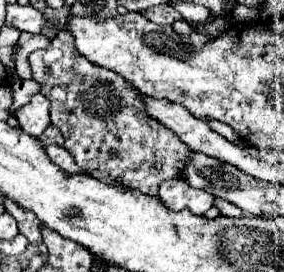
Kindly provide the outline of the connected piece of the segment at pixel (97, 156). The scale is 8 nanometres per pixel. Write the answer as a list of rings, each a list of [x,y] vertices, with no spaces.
[[[57,32],[49,48],[31,52],[29,64],[33,70],[33,80],[41,86],[41,94],[51,100],[51,124],[63,132],[65,148],[69,148],[69,152],[75,156],[81,172],[95,176],[101,182],[121,180],[125,186],[151,196],[157,194],[161,182],[181,178],[185,174],[185,164],[191,160],[191,148],[181,144],[175,132],[169,132],[169,128],[157,124],[157,120],[141,112],[141,100],[137,100],[141,92],[127,84],[121,74],[99,68],[97,64],[89,64],[89,60],[77,54],[73,48],[73,36],[69,32]]]

